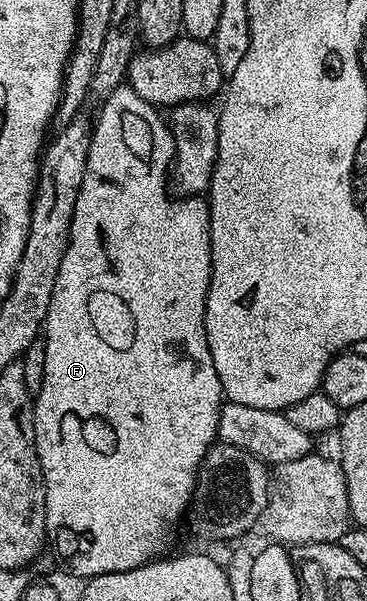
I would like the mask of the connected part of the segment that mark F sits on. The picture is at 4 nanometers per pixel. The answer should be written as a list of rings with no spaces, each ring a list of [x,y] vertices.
[[[127,83],[119,85],[113,93],[103,102],[104,105],[100,109],[100,118],[95,118],[92,126],[92,138],[90,139],[90,151],[86,155],[86,169],[82,175],[82,187],[78,191],[78,199],[74,203],[74,219],[70,227],[70,235],[68,236],[68,246],[62,255],[62,267],[58,267],[58,279],[54,283],[54,295],[50,295],[50,311],[44,320],[44,328],[42,330],[42,340],[46,351],[48,352],[48,370],[42,375],[42,387],[34,395],[34,404],[32,414],[34,415],[34,435],[36,436],[36,450],[38,451],[38,459],[42,467],[42,475],[44,476],[44,486],[46,487],[46,537],[56,548],[56,553],[83,579],[91,579],[98,575],[106,575],[107,573],[121,573],[122,571],[130,571],[137,569],[143,565],[147,565],[149,561],[155,561],[163,558],[169,552],[168,549],[172,545],[172,528],[181,521],[182,518],[189,512],[190,506],[194,501],[196,491],[196,475],[200,472],[200,463],[204,460],[204,456],[212,448],[217,440],[216,424],[220,418],[220,406],[225,400],[224,389],[220,385],[218,379],[218,371],[214,371],[214,359],[210,355],[210,347],[206,339],[206,327],[204,326],[204,308],[206,307],[206,295],[208,288],[212,282],[212,244],[210,243],[210,219],[208,218],[208,202],[203,196],[188,195],[183,199],[185,201],[171,201],[168,198],[168,177],[170,181],[170,170],[174,165],[176,148],[172,142],[171,128],[159,117],[157,106],[148,105],[140,96],[138,96]]]

